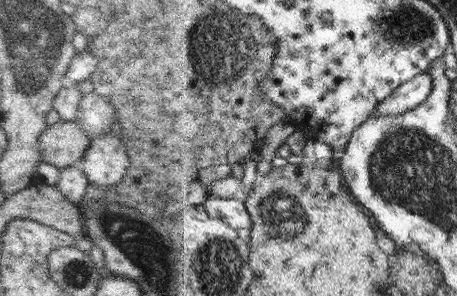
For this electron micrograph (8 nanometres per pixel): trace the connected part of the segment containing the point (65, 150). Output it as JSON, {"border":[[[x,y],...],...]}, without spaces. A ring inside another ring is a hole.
{"border":[[[59,121],[41,133],[40,158],[60,170],[80,165],[91,140],[77,121]]]}

